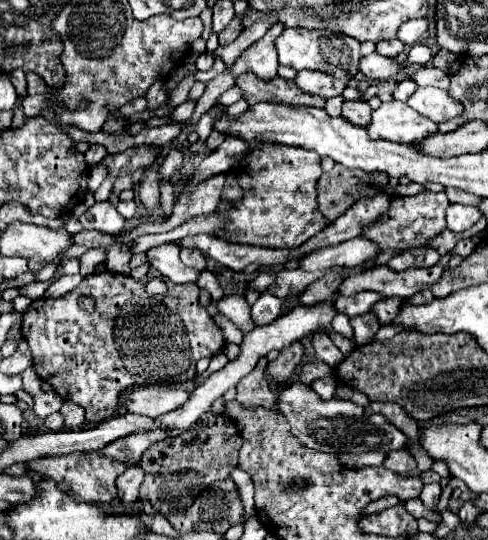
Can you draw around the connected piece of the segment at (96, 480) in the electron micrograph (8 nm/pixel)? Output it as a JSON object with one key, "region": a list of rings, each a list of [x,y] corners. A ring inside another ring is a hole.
{"region":[[[78,452],[70,456],[46,456],[40,460],[26,462],[28,470],[40,472],[44,478],[54,480],[60,490],[70,494],[76,502],[88,502],[88,504],[108,504],[116,498],[116,478],[126,470],[122,462],[116,462],[102,452]]]}

